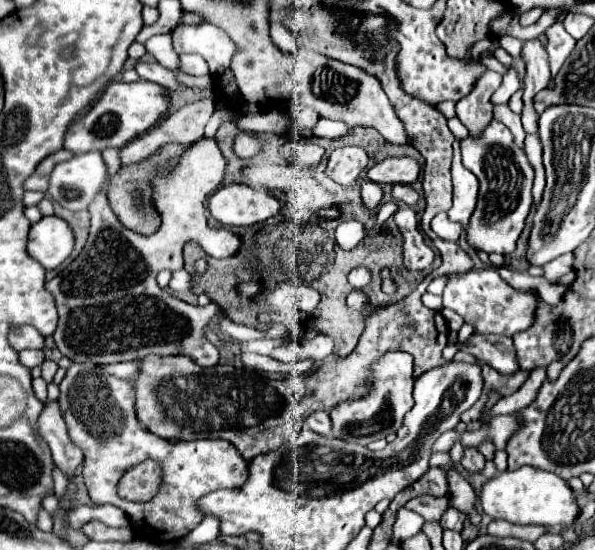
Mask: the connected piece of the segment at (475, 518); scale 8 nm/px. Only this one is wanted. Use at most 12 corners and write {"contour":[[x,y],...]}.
{"contour":[[453,466],[445,470],[449,506],[463,512],[473,526],[481,522],[475,510],[475,490]]}

